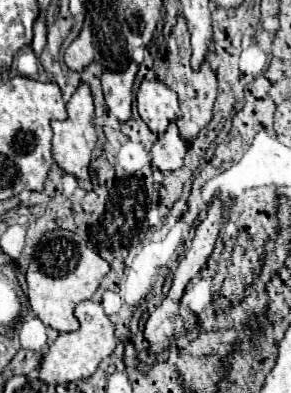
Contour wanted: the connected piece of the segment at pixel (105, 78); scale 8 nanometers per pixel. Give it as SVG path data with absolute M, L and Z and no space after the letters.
M131 64L123 74L111 74L103 70L101 84L105 94L105 108L119 120L131 120L131 104L133 104L133 80L137 74L137 64Z

